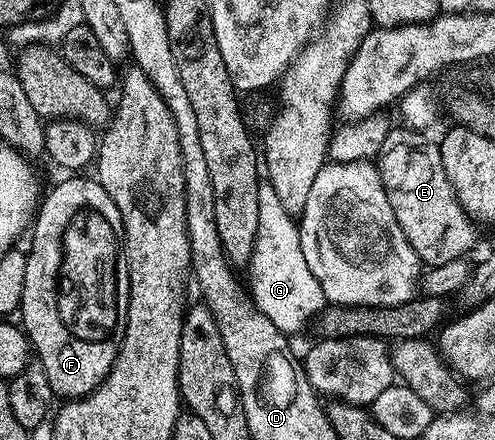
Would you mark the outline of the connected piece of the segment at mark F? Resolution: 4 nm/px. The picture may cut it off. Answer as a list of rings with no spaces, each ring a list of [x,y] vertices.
[[[98,179],[92,180],[63,180],[51,193],[47,196],[47,201],[43,205],[38,205],[37,215],[34,217],[33,226],[35,222],[35,233],[31,236],[31,248],[27,252],[27,265],[25,266],[25,286],[23,287],[23,302],[21,305],[21,313],[23,312],[23,321],[21,327],[27,334],[30,347],[33,352],[39,355],[41,371],[47,377],[49,386],[55,392],[56,397],[59,398],[84,398],[92,392],[92,390],[101,383],[103,379],[109,374],[109,370],[113,366],[113,362],[119,353],[119,345],[122,344],[123,338],[117,338],[117,342],[77,342],[73,340],[67,330],[61,326],[61,322],[57,322],[57,306],[53,304],[55,296],[53,296],[53,286],[55,286],[55,276],[57,276],[57,266],[59,266],[59,240],[55,236],[59,236],[69,220],[69,216],[73,216],[73,212],[83,206],[83,204],[93,204],[95,216],[109,216],[109,222],[113,224],[113,228],[117,232],[113,234],[123,234],[123,219],[121,218],[121,211],[114,205],[106,190],[102,188]]]

